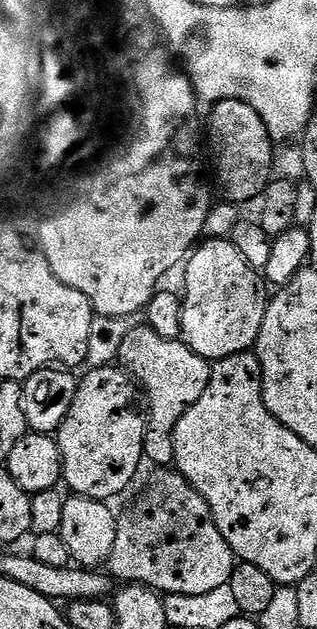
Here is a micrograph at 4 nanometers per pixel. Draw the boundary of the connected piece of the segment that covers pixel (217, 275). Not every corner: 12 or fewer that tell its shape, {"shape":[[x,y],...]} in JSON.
{"shape":[[231,238],[183,271],[180,334],[209,361],[255,348],[266,294]]}

